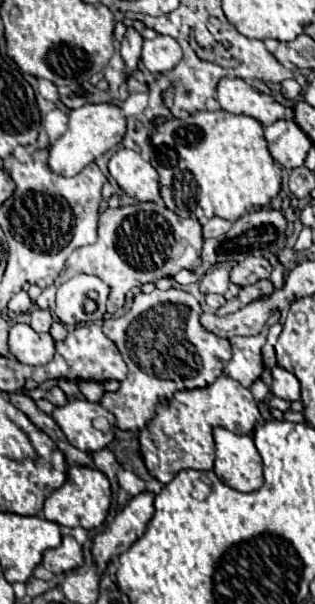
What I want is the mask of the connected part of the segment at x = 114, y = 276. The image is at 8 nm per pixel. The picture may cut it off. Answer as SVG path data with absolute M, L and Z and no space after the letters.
M162 200L158 202L138 202L132 206L108 208L100 214L98 220L98 242L92 246L76 248L60 272L58 280L52 286L44 288L38 300L34 302L38 308L52 310L54 308L54 294L60 284L70 280L72 276L84 272L98 276L102 282L110 286L108 296L108 312L114 314L126 302L126 294L132 288L138 288L146 282L156 282L164 276L174 276L180 270L198 268L202 264L202 226L196 218L180 218L166 208Z

